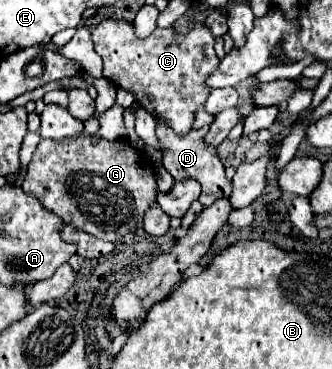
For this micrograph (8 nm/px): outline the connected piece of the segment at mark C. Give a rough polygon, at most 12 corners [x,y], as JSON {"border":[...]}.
{"border":[[104,19],[92,41],[106,79],[176,133],[192,129],[218,65],[196,25],[138,39]]}

